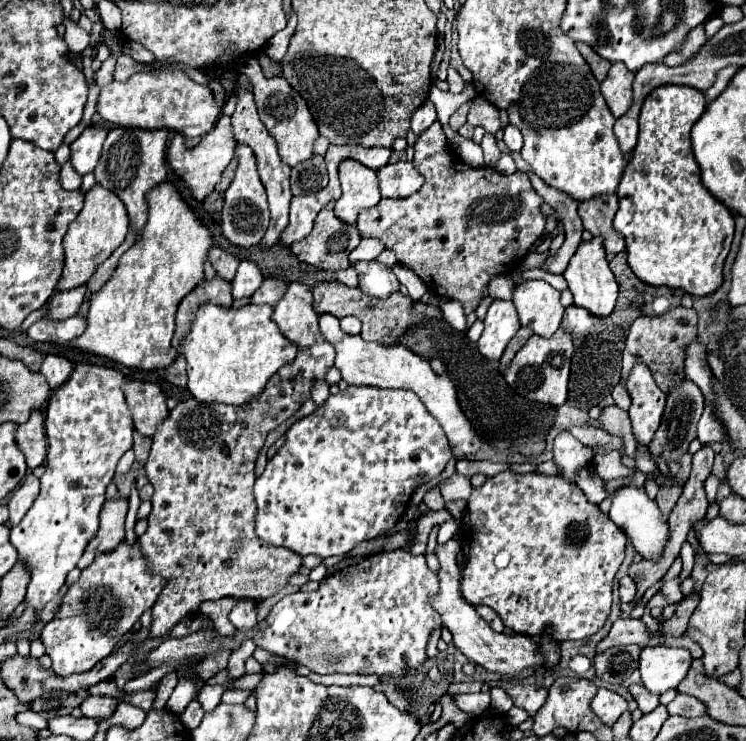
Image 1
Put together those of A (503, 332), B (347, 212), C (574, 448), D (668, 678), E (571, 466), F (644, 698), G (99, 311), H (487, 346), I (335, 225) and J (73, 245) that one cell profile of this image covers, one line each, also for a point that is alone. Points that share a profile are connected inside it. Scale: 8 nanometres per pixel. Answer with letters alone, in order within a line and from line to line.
A H
B
C E
D
F
G
I
J

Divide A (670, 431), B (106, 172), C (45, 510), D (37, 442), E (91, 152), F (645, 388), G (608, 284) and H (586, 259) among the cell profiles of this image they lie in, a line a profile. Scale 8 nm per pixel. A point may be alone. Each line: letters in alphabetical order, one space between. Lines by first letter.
A
B
C
D
E
F
G H

